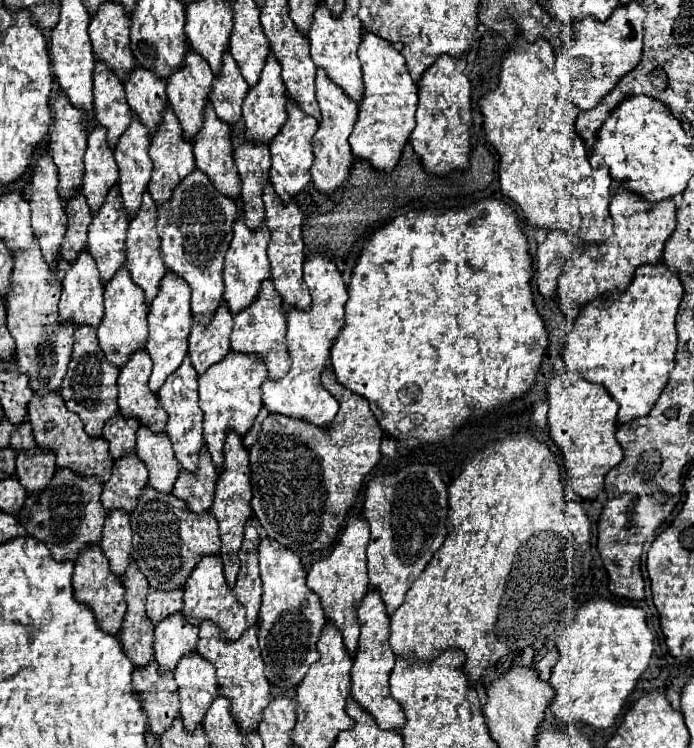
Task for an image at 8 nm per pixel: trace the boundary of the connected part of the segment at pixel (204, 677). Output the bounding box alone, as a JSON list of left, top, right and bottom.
[176,651,218,731]

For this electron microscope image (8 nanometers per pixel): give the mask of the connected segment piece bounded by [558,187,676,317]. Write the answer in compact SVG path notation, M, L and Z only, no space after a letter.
M618 187L616 195L608 203L608 213L610 213L610 223L612 223L612 239L604 243L582 243L580 239L574 241L574 251L566 259L562 267L562 277L560 277L560 303L562 311L572 317L570 305L578 303L580 307L590 303L598 295L606 295L614 289L624 291L638 265L642 263L654 263L658 255L664 251L664 243L668 235L676 227L676 199L662 199L654 203L642 199L638 193L630 193L626 187Z

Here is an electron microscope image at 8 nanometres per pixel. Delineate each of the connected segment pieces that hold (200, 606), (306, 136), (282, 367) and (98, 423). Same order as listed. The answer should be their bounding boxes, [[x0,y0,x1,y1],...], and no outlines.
[[184,517,262,641],[270,97,318,201],[230,279,290,377],[62,325,120,435]]

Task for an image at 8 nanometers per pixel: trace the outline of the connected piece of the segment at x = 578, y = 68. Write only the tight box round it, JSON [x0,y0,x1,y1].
[554,1,644,109]

